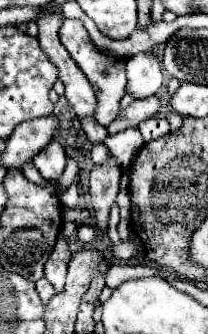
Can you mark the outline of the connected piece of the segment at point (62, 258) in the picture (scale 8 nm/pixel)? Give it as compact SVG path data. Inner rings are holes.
M59 237L49 261L45 263L45 279L55 287L55 293L63 291L65 287L65 275L67 275L67 263L71 259L69 245L63 237Z

